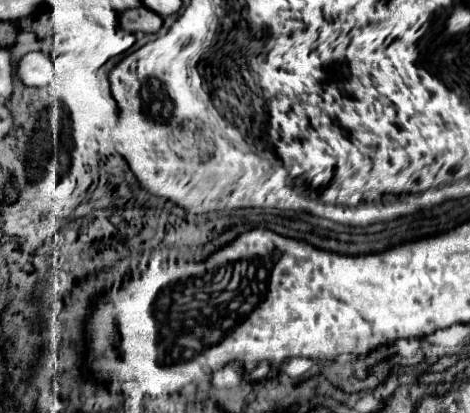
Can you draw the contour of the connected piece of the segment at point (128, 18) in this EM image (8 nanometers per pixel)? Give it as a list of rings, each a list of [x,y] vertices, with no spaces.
[[[135,7],[133,11],[123,11],[121,17],[121,29],[131,33],[157,33],[163,27],[163,17],[147,7]]]

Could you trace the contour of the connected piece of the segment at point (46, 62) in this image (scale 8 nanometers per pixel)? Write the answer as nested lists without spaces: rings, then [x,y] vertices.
[[[35,51],[35,53],[27,53],[19,61],[17,75],[29,87],[45,87],[53,81],[55,67],[53,67],[53,61],[51,61],[49,53]]]

